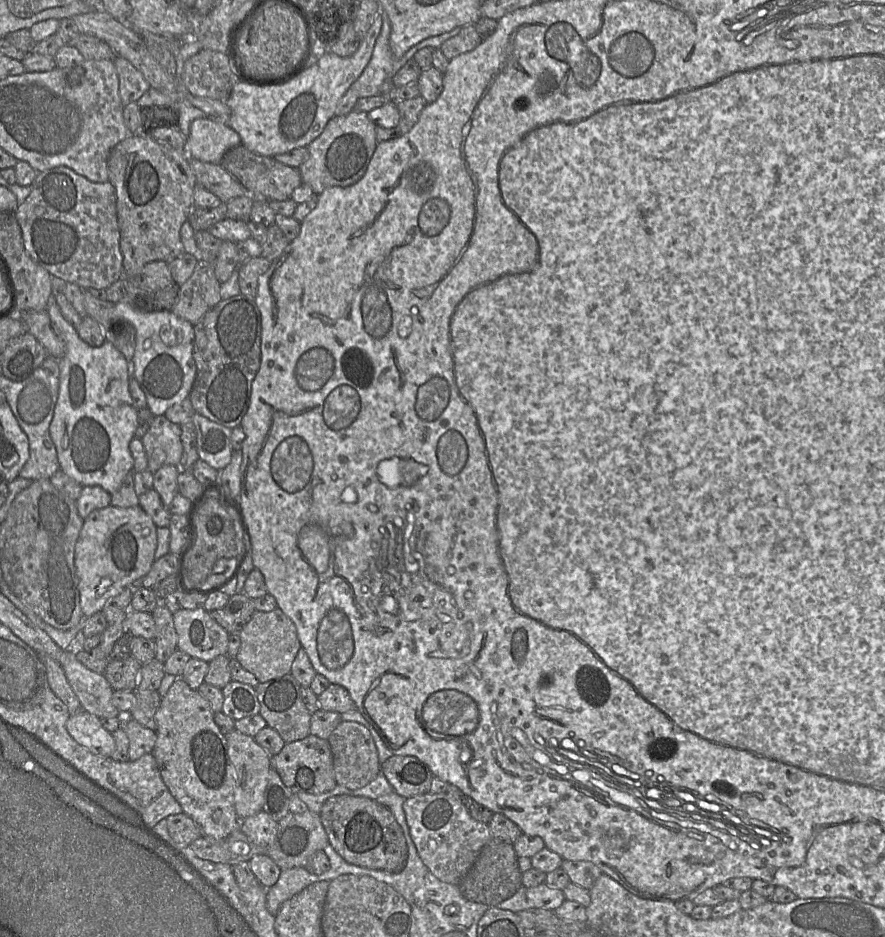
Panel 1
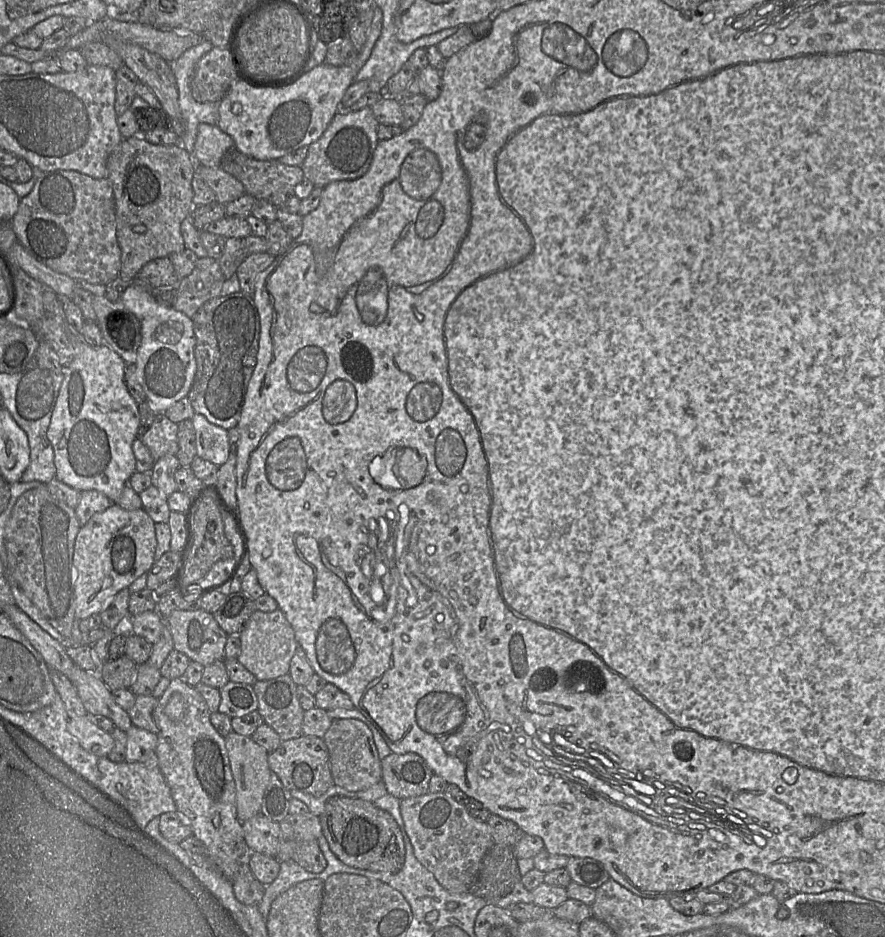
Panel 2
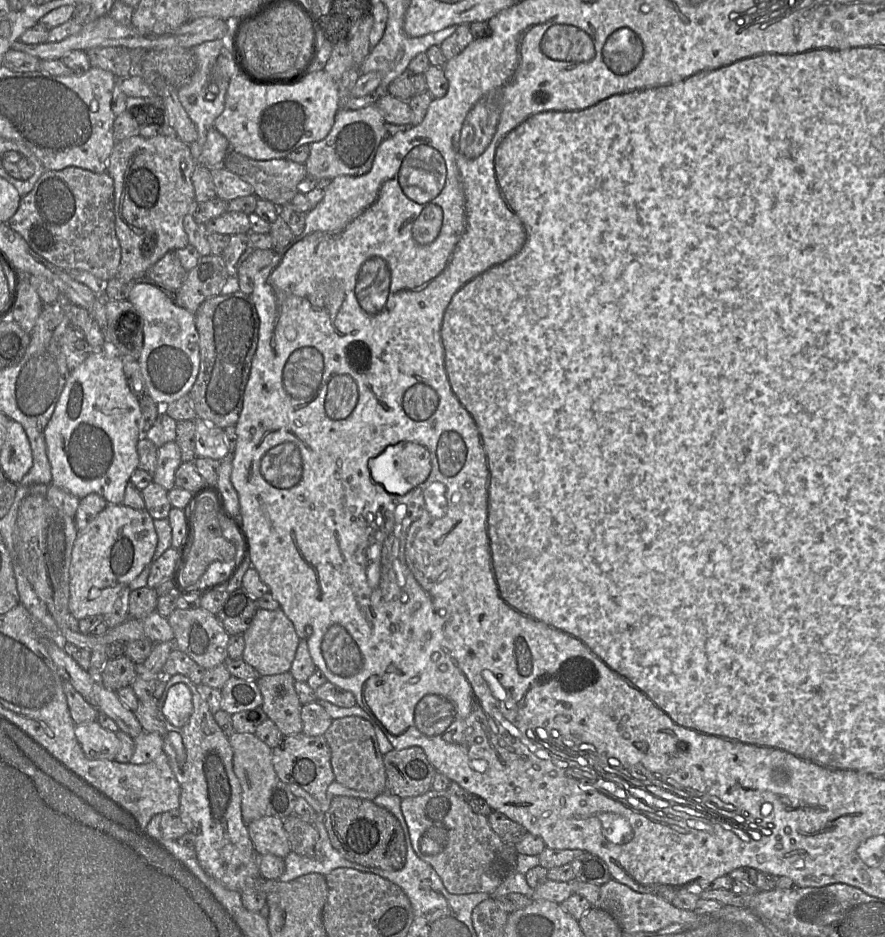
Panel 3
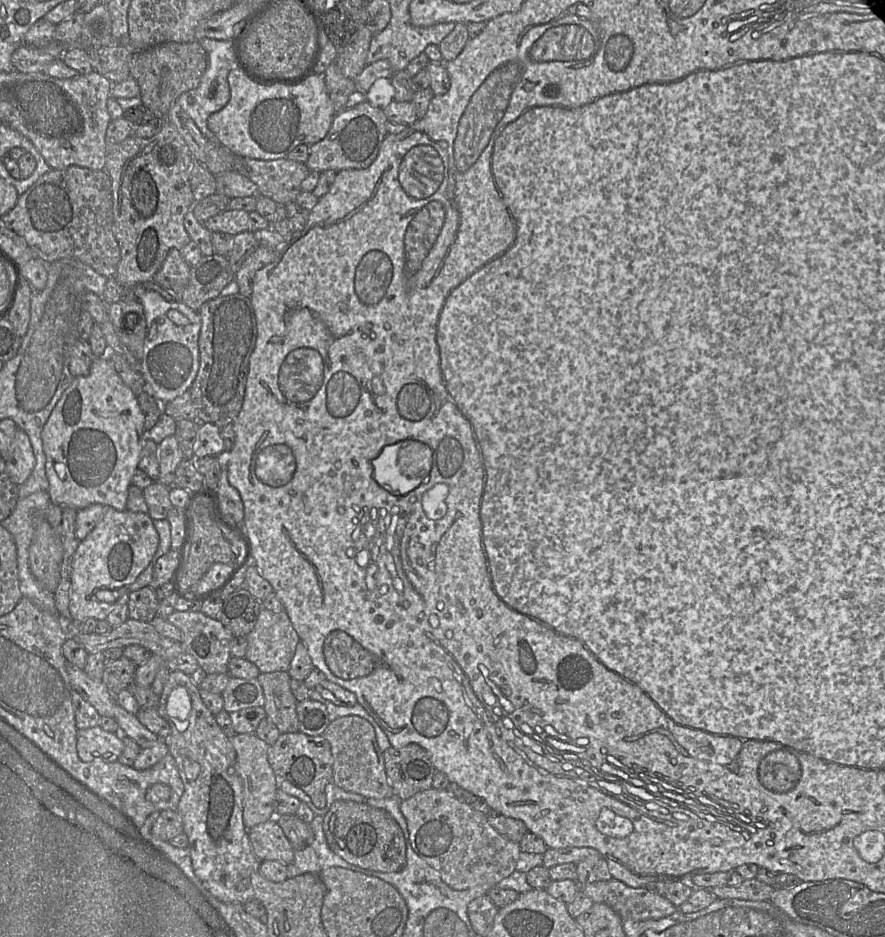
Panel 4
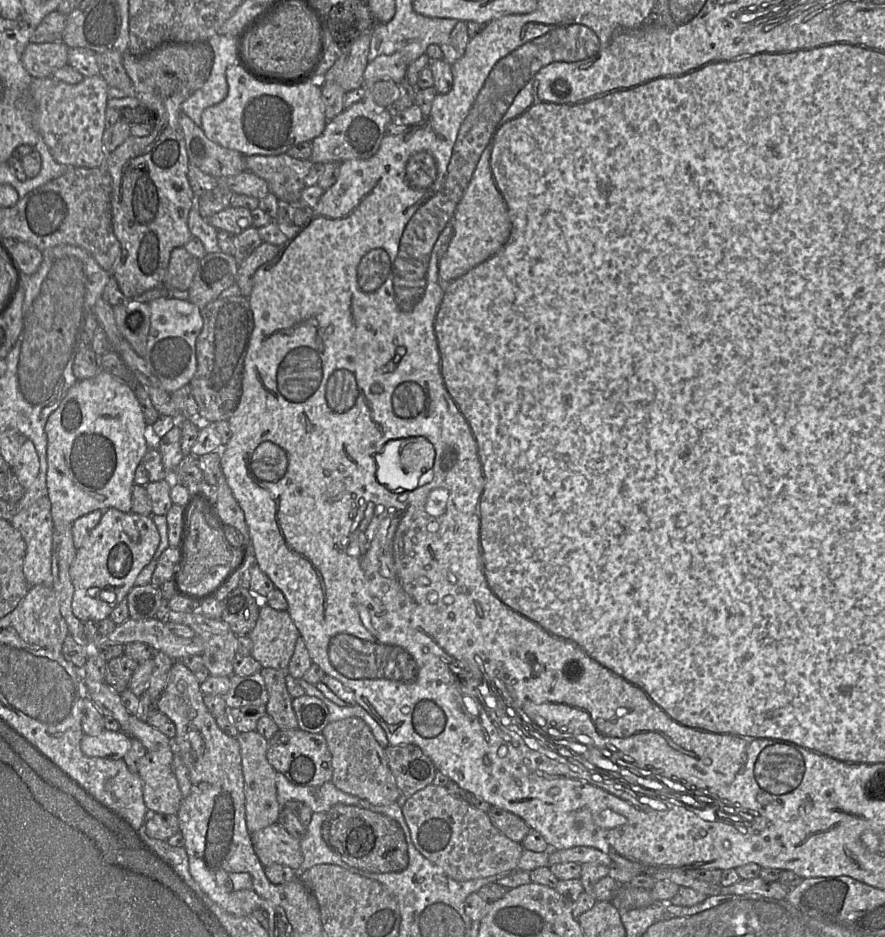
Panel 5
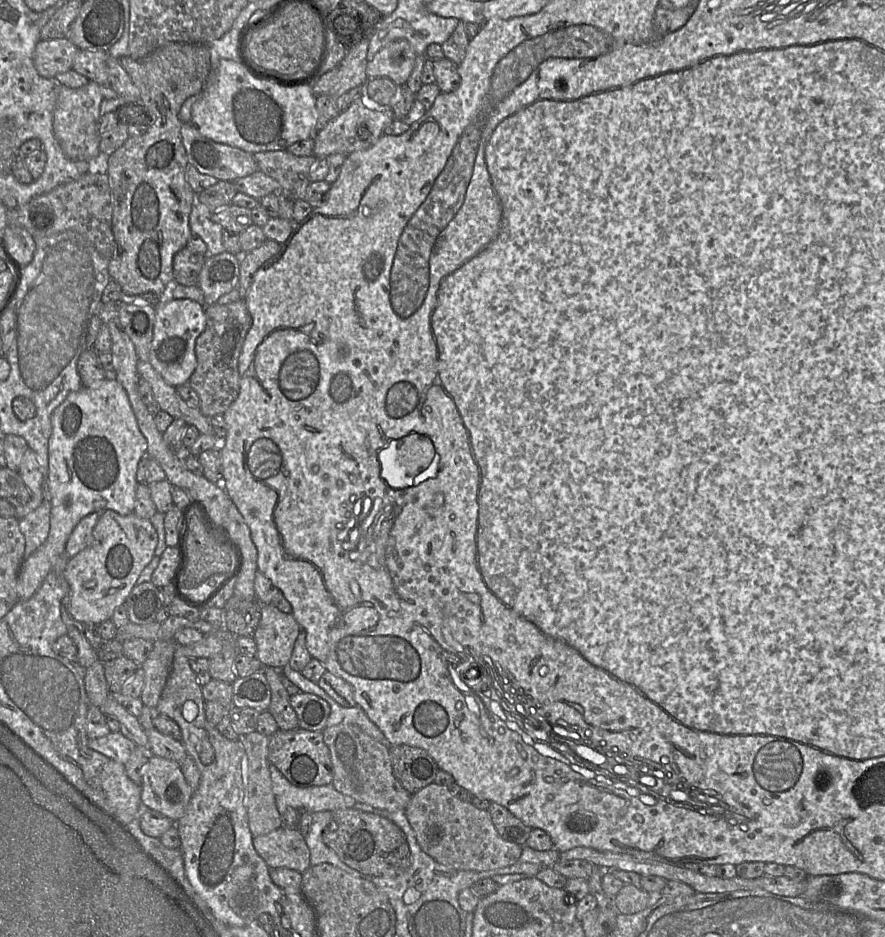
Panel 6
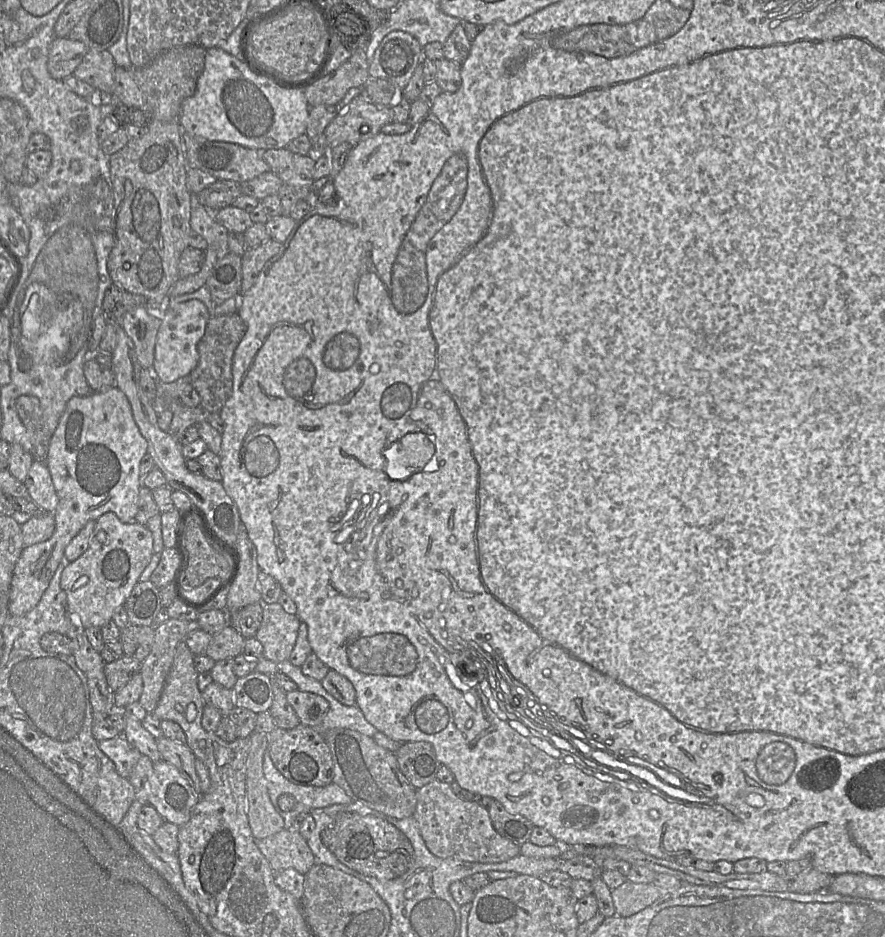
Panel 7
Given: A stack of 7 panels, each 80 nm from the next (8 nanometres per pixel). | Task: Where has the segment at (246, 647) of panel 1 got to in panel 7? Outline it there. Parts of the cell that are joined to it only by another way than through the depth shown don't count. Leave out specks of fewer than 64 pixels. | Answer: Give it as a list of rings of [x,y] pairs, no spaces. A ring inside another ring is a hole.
[[[279,603],[263,604],[263,618],[255,635],[263,646],[263,657],[275,663],[288,660],[295,646],[301,620],[287,613]]]

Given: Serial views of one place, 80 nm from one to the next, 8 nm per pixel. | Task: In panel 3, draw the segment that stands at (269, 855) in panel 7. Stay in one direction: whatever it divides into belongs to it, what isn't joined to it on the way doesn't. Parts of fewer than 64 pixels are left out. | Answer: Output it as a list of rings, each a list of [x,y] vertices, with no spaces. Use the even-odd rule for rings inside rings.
[[[265,815],[248,823],[247,829],[257,854],[285,858],[291,852],[283,819]]]

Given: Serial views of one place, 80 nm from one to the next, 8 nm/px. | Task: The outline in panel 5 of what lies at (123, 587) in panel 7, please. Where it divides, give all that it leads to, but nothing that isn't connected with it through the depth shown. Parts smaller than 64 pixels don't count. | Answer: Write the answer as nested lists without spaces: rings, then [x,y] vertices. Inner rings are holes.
[[[115,508],[103,510],[99,523],[88,538],[76,550],[70,566],[70,578],[74,587],[72,612],[80,621],[101,621],[110,616],[115,607],[125,600],[134,587],[142,569],[152,560],[160,542],[160,535],[152,516],[121,512]],[[100,590],[115,593],[114,602],[106,602],[98,597]]]

